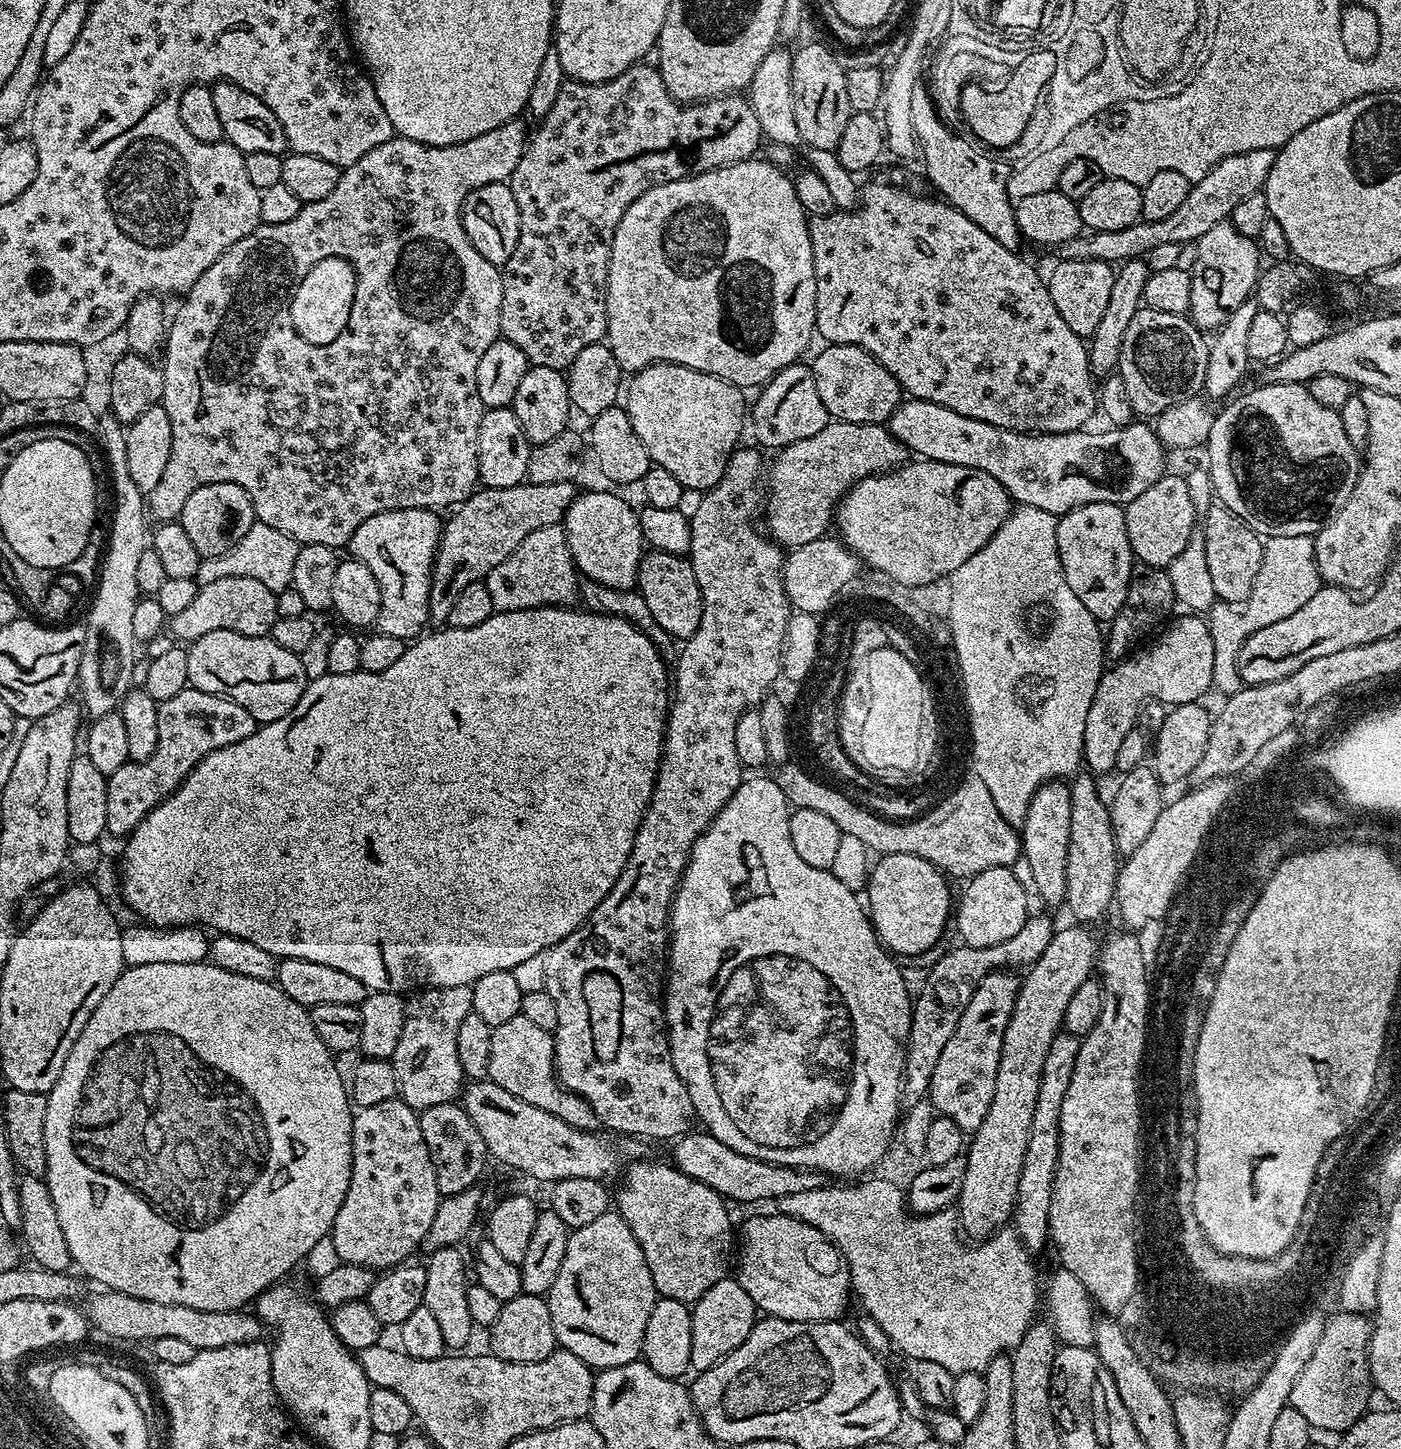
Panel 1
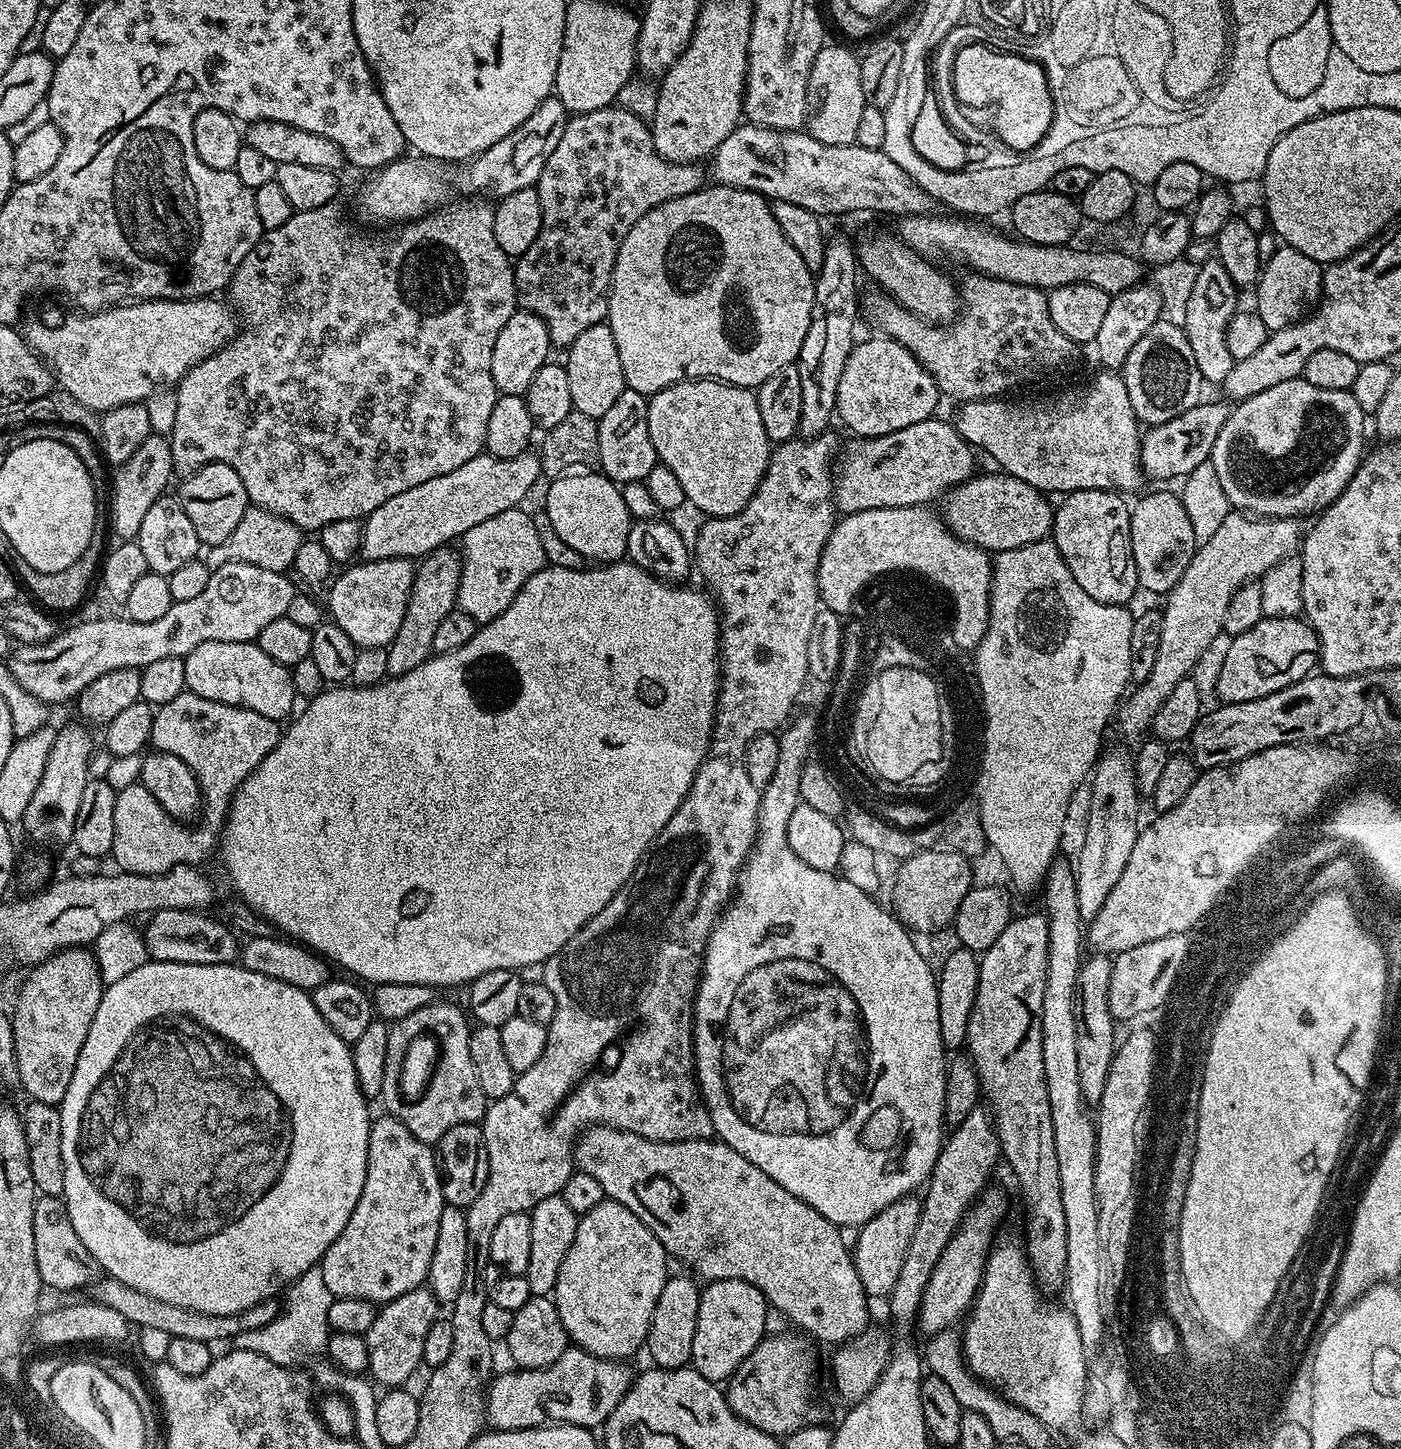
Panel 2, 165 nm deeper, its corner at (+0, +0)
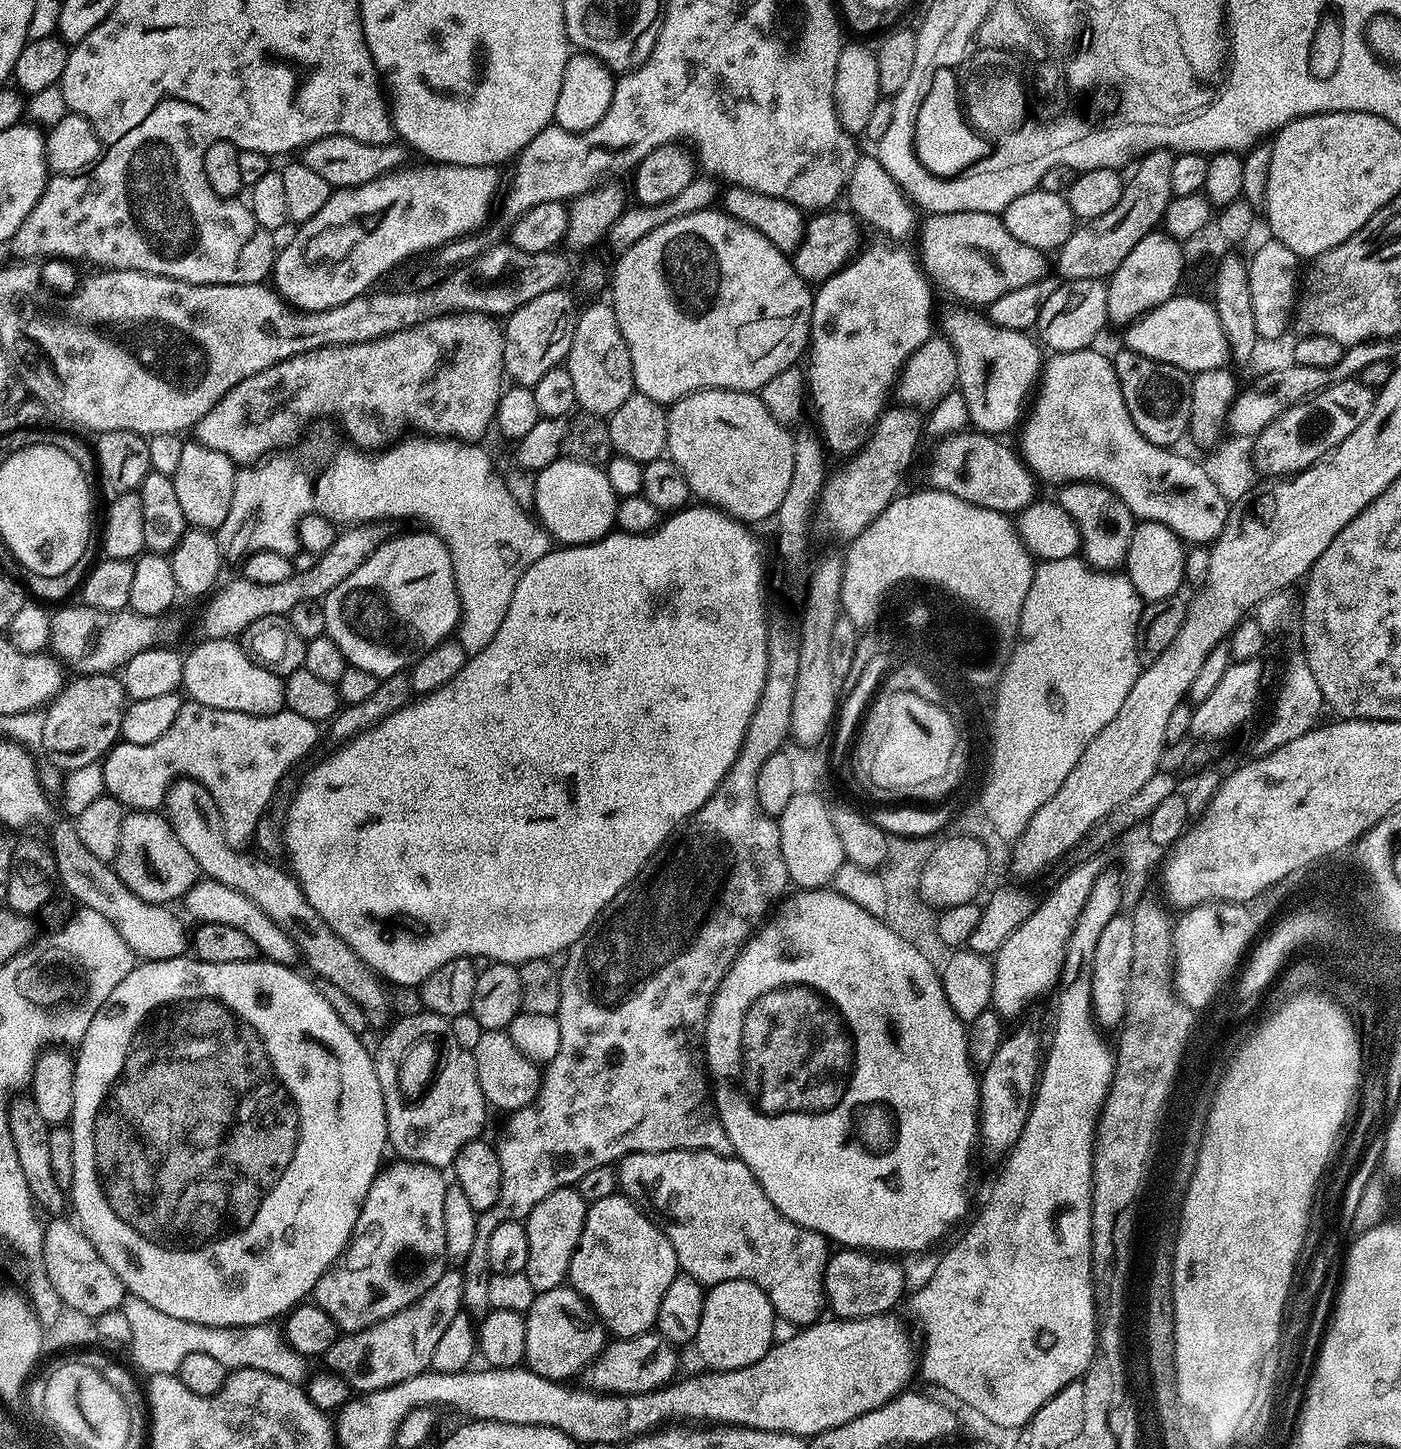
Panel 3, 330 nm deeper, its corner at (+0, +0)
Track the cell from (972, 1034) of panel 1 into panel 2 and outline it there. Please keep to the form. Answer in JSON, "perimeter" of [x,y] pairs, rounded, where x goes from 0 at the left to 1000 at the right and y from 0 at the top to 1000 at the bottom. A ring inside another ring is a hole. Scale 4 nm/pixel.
{"perimeter":[[[744,629],[737,629],[734,632],[726,631],[712,645],[712,650],[707,653],[699,660],[699,669],[697,687],[695,689],[695,694],[692,703],[691,715],[690,718],[690,725],[697,735],[697,745],[700,746],[700,750],[707,767],[709,768],[711,781],[714,783],[714,792],[716,800],[725,803],[725,814],[731,822],[731,831],[734,833],[734,859],[732,858],[732,866],[734,872],[737,874],[740,887],[746,892],[759,890],[759,880],[761,879],[761,838],[758,838],[758,818],[755,818],[755,794],[752,794],[752,772],[749,769],[749,758],[747,755],[747,741],[744,736],[744,686],[747,683],[747,669],[748,669],[748,633]]]}

